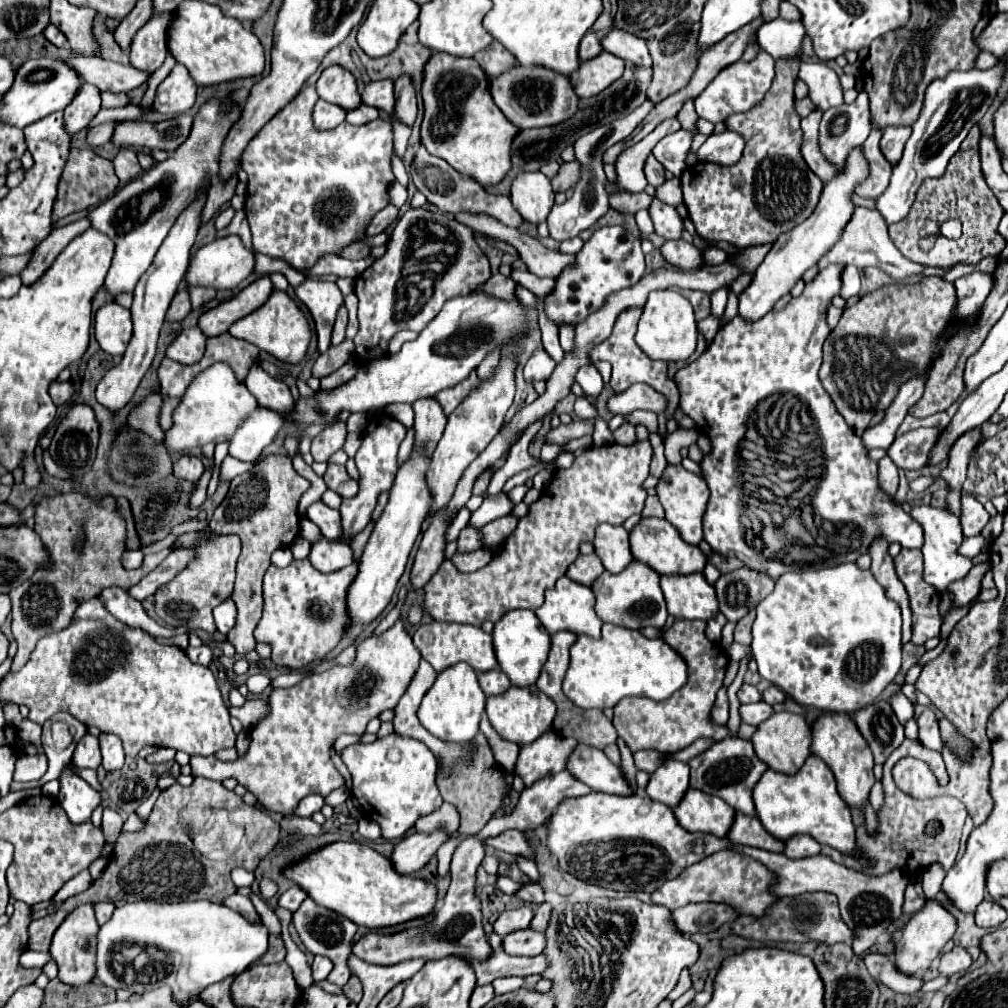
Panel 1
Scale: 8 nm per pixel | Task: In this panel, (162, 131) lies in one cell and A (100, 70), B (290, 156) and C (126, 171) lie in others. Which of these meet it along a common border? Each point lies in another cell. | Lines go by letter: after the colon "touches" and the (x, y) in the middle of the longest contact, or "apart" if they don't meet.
A: apart
B: apart
C: touches (129, 147)

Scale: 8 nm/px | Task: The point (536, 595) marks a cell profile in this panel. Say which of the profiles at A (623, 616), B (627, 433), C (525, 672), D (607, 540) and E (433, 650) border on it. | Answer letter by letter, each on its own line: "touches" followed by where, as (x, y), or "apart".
A: apart
B: touches (626, 445)
C: touches (511, 610)
D: touches (601, 524)
E: touches (456, 622)

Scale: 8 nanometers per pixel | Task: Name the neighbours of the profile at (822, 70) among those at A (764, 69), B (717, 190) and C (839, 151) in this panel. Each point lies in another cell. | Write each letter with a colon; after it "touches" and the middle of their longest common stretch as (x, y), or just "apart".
A: apart
B: touches (798, 69)
C: touches (832, 107)

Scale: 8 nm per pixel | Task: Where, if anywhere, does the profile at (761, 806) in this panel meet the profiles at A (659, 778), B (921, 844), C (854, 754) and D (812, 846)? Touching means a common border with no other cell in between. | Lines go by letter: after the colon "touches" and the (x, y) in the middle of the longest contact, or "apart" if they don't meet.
A: apart
B: touches (855, 840)
C: touches (834, 778)
D: touches (805, 834)

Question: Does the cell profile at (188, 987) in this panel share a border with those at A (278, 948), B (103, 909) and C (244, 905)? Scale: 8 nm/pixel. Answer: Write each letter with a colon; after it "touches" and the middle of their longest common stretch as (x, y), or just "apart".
A: touches (267, 949)
B: touches (110, 917)
C: touches (239, 912)

